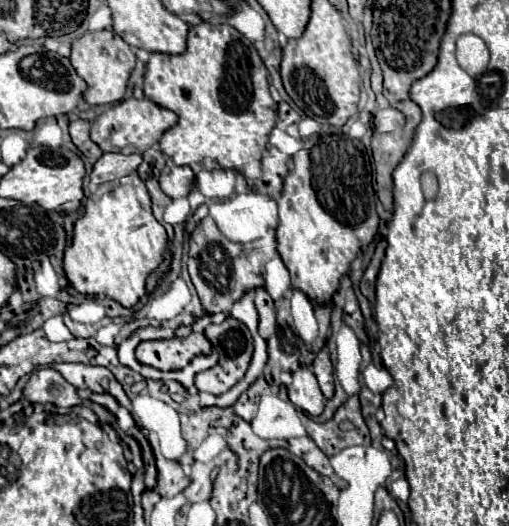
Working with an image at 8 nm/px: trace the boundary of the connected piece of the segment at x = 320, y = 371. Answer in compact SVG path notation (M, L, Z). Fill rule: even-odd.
M323 349L317 353L313 361L313 373L319 381L319 387L327 399L333 397L333 363L329 359L329 353Z

